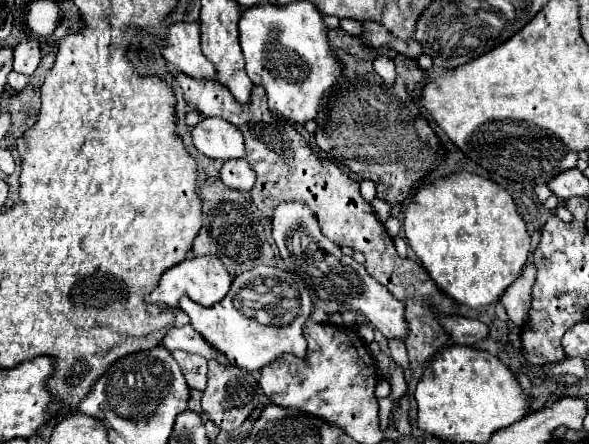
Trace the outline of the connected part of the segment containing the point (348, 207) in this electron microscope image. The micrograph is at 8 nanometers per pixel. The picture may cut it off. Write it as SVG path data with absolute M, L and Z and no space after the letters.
M174 73L174 77L178 79L186 101L198 107L204 117L220 117L242 131L246 139L246 161L258 175L250 195L256 207L266 217L270 217L272 211L284 201L306 203L318 217L324 237L328 237L336 245L348 245L354 251L364 253L368 273L378 283L384 283L384 287L388 287L396 299L406 303L406 319L410 323L406 349L410 357L410 367L424 367L432 359L432 355L450 339L450 335L444 333L444 327L438 323L436 313L454 315L458 313L458 305L436 287L428 271L424 271L418 261L398 257L388 231L378 221L370 203L360 197L358 181L348 177L336 163L314 153L310 143L296 131L294 125L270 117L266 91L260 85L252 87L248 103L240 103L238 99L234 99L228 87L218 81L198 81L184 73Z

